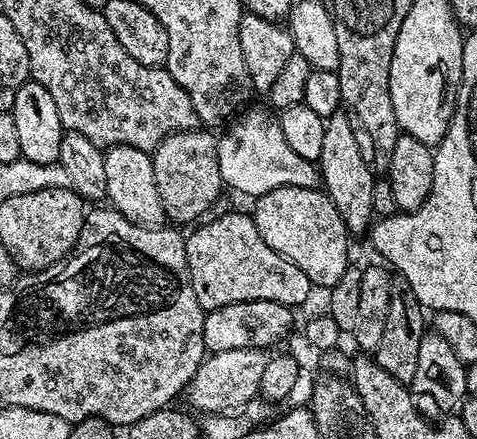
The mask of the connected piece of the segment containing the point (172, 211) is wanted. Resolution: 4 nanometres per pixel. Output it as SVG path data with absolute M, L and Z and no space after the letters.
M205 128L176 130L174 134L168 134L151 152L155 168L155 188L159 188L165 217L170 223L196 223L204 219L210 213L208 210L216 204L221 190L223 191L217 138L208 133L212 134Z

